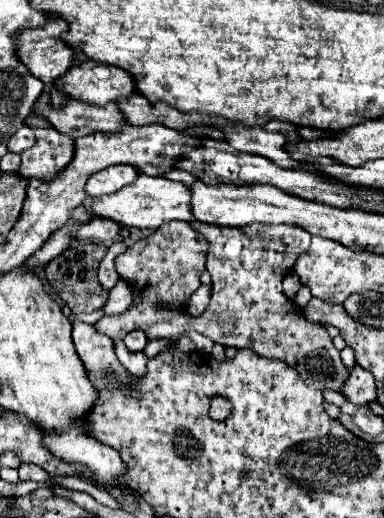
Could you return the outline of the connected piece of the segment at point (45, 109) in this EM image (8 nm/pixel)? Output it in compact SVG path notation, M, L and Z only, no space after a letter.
M46 90L34 102L32 114L42 116L60 134L66 134L72 138L80 138L96 130L116 132L120 130L120 126L126 124L124 116L120 116L120 110L116 108L114 102L96 106L96 104L84 104L78 100L68 100L60 108L54 108L50 102L50 94Z

